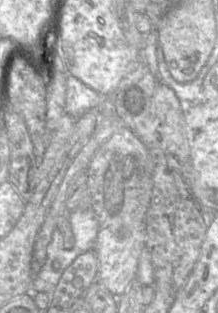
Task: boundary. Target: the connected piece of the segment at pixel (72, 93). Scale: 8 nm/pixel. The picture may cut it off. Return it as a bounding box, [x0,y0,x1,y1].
[65,75,103,119]

